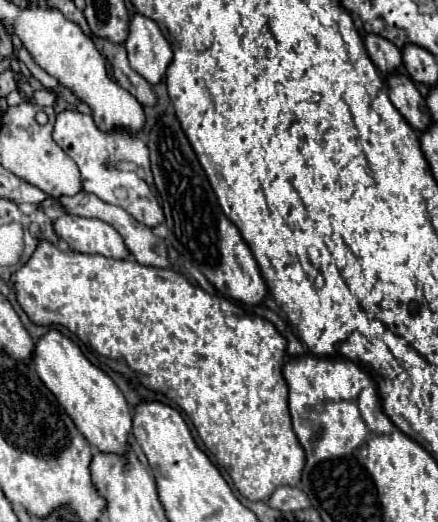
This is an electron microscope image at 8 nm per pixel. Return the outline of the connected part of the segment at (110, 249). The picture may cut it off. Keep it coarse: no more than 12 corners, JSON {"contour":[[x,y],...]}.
{"contour":[[64,214],[54,230],[76,252],[124,260],[122,236],[96,218]]}

